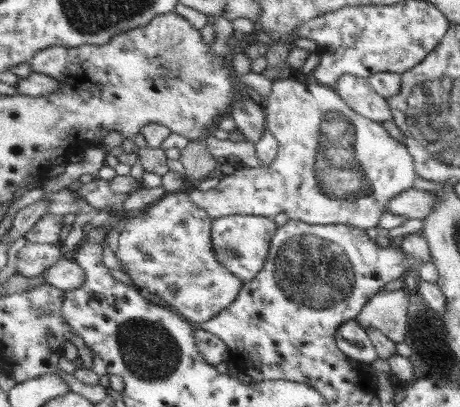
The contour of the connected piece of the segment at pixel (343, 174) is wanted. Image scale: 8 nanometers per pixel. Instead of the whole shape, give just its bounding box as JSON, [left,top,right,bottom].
[192,75,416,230]

